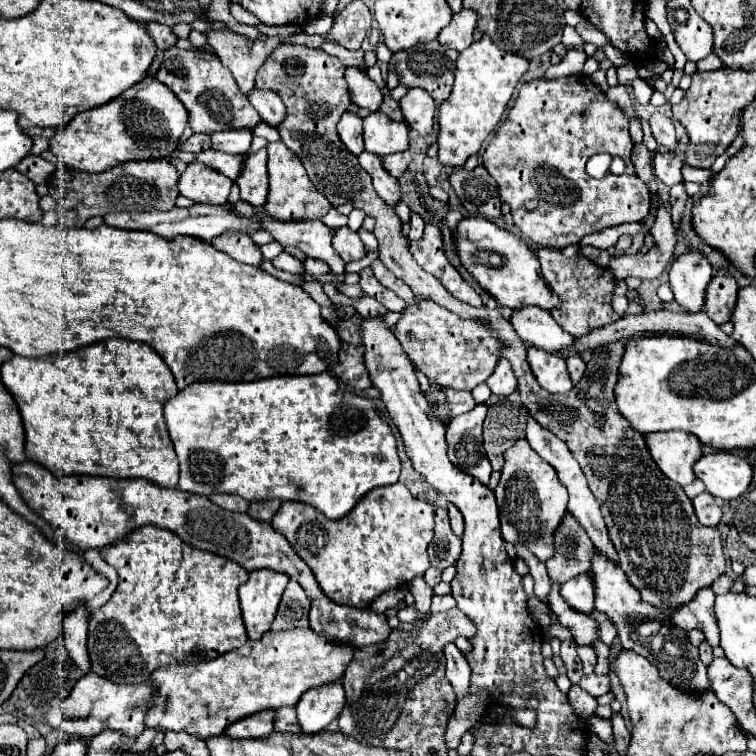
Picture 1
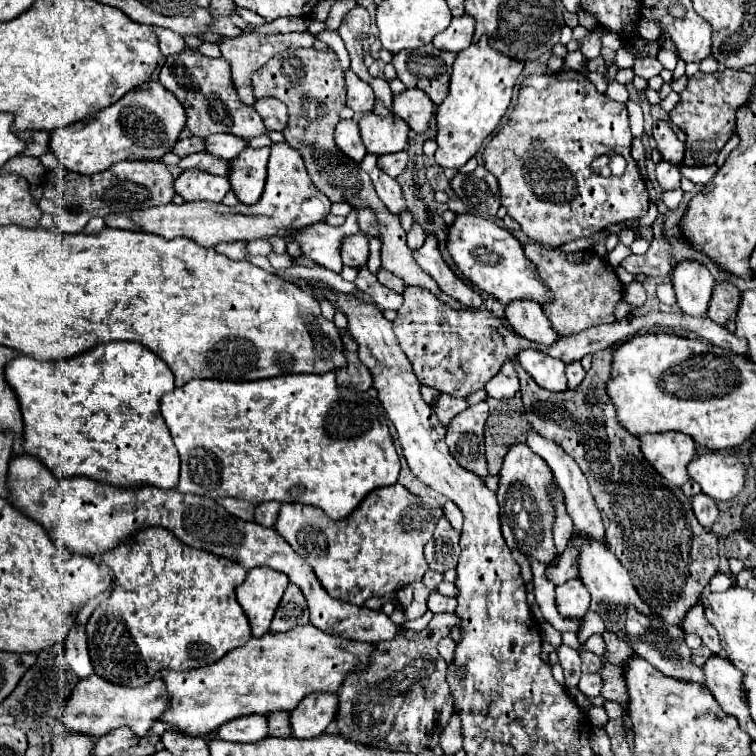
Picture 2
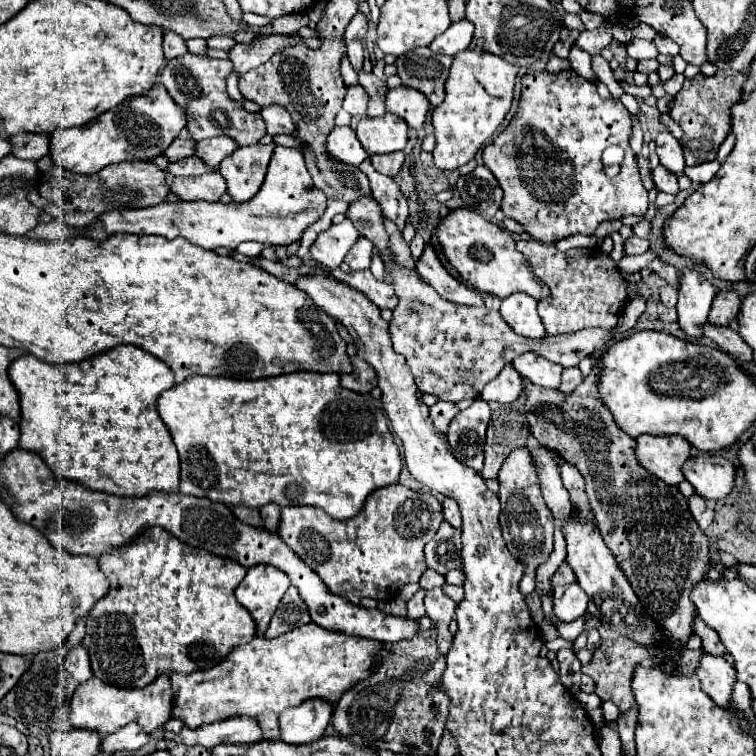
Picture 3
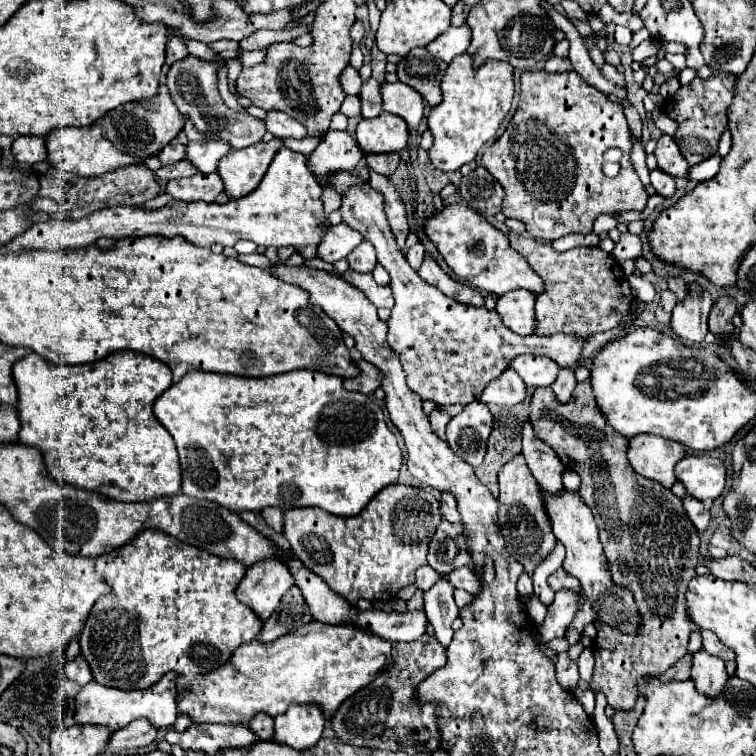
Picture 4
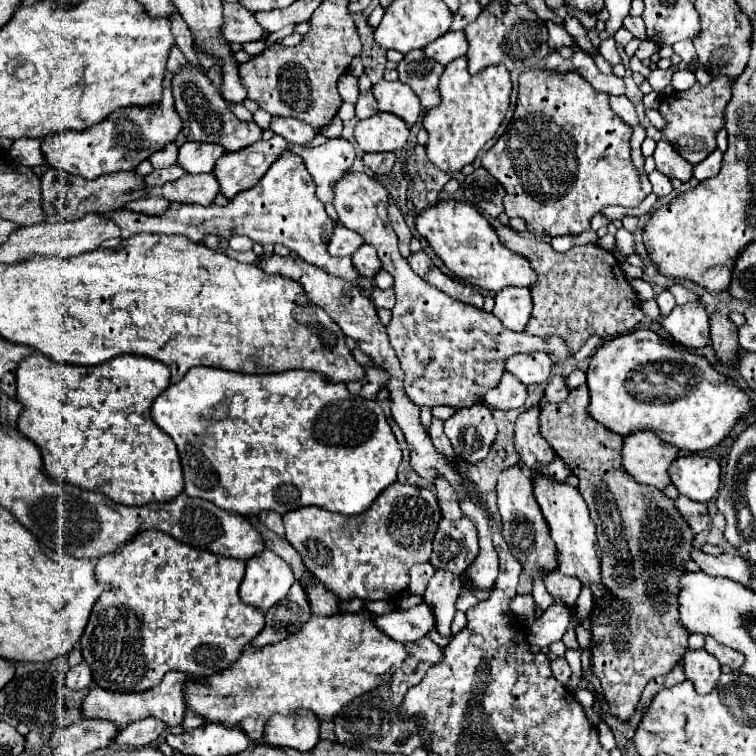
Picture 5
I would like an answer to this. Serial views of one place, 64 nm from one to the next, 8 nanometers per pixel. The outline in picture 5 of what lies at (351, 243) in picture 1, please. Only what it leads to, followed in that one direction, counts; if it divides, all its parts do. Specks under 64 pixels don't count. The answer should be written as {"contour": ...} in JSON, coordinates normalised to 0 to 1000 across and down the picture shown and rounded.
{"contour":[[[481,323],[474,333],[466,336],[466,347],[468,347],[468,354],[474,357],[474,362],[481,368],[495,368],[505,357],[505,347],[500,344],[495,328],[487,323]]]}

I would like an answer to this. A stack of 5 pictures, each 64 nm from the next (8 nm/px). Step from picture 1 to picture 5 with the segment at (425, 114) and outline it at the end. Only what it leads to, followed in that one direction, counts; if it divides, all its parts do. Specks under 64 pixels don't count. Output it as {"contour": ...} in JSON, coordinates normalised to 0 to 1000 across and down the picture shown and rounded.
{"contour":[[[503,106],[500,111],[492,114],[492,124],[500,135],[500,146],[505,148],[516,148],[529,153],[540,167],[550,164],[558,143],[553,135],[553,127],[548,124],[548,119],[532,108],[511,108]]]}

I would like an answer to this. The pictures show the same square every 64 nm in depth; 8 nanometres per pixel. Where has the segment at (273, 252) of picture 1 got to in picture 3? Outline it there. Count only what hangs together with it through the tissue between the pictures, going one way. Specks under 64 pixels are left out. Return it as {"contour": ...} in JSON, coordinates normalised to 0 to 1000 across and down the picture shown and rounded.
{"contour":[[[320,320],[312,331],[328,341],[336,341],[336,339],[344,339],[349,323],[341,323],[341,320]]]}

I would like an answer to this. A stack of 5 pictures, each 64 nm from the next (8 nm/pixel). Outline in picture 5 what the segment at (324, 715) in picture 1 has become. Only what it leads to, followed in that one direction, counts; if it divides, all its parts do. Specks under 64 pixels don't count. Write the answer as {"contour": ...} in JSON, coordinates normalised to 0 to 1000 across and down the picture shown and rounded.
{"contour":[[[392,942],[392,947],[368,944],[354,950],[347,984],[407,995],[421,984],[421,971],[423,955],[413,942]]]}

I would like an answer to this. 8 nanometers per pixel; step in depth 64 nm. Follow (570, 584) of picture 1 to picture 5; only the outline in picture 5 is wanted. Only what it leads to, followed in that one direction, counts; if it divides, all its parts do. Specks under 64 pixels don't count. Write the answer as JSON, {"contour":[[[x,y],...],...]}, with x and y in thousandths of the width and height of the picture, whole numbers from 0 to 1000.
{"contour":[[[733,796],[714,817],[706,820],[704,828],[698,828],[696,847],[704,854],[722,857],[746,841],[751,825],[754,825],[751,804],[743,796]]]}

